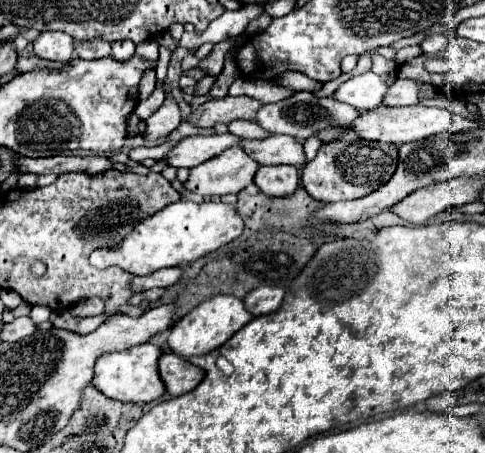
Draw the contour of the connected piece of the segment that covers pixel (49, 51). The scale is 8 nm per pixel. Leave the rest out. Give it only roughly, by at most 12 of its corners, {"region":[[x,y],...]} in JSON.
{"region":[[42,32],[34,52],[44,60],[68,62],[74,38],[66,32]]}

